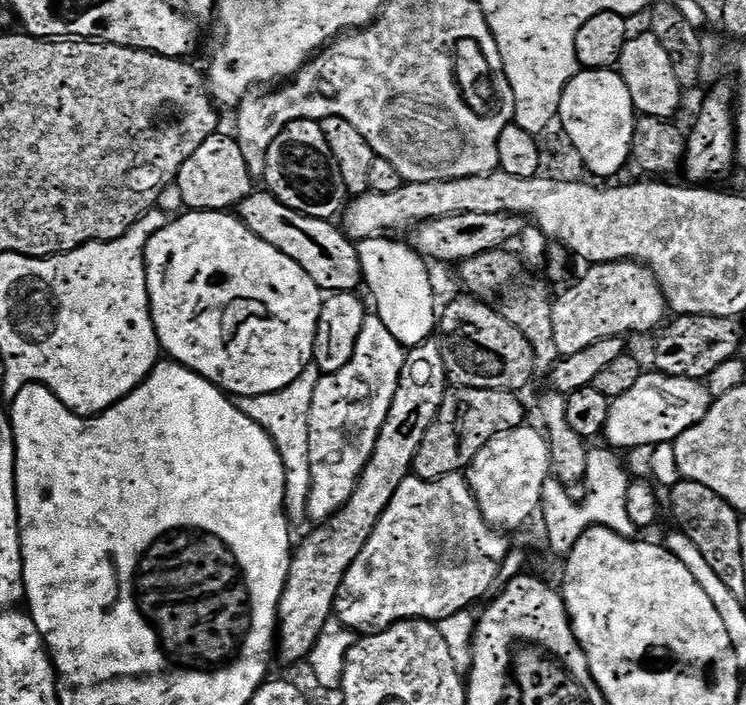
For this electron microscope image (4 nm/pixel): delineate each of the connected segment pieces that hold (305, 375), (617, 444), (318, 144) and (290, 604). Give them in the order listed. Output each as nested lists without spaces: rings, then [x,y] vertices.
[[[310,366],[282,390],[274,394],[239,397],[242,414],[258,422],[258,426],[268,432],[278,450],[286,474],[284,510],[289,521],[304,520],[308,515],[310,498],[310,402],[314,398],[314,386],[318,386],[322,373]]]
[[[655,370],[645,371],[638,378],[638,382],[634,382],[631,390],[626,390],[626,394],[611,401],[610,414],[606,418],[606,426],[602,433],[603,439],[608,439],[607,443],[616,450],[621,450],[620,448],[648,450],[658,444],[671,444],[686,429],[694,427],[698,422],[702,422],[702,418],[706,418],[713,399],[712,393],[708,391],[707,383],[690,378],[674,378]]]
[[[295,120],[274,138],[270,150],[266,154],[266,170],[262,177],[263,183],[266,182],[267,191],[278,198],[290,210],[298,210],[310,218],[319,220],[335,221],[341,215],[342,209],[346,204],[346,193],[344,183],[340,177],[338,166],[334,162],[334,154],[330,154],[330,146],[326,146],[326,134],[322,134],[320,121],[318,120]]]
[[[431,338],[416,348],[407,349],[398,390],[394,402],[390,402],[390,414],[386,414],[378,442],[374,442],[374,454],[370,454],[370,462],[366,462],[366,470],[362,470],[358,486],[354,494],[350,494],[350,502],[329,520],[313,527],[316,529],[301,544],[299,541],[293,551],[278,617],[278,656],[285,660],[285,665],[307,661],[326,622],[333,619],[336,595],[342,578],[346,578],[346,570],[350,570],[354,558],[362,554],[362,546],[366,546],[370,534],[374,534],[374,526],[378,526],[378,518],[382,518],[386,506],[390,506],[394,490],[398,490],[412,472],[418,446],[422,446],[426,430],[430,430],[434,418],[438,418],[438,410],[449,391],[450,381],[442,362],[439,339]]]

